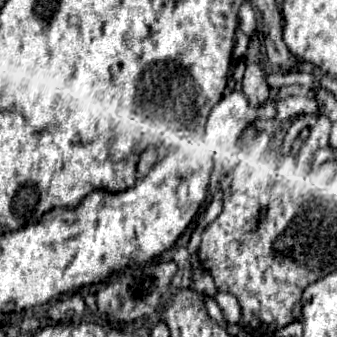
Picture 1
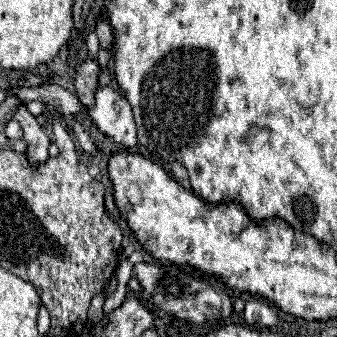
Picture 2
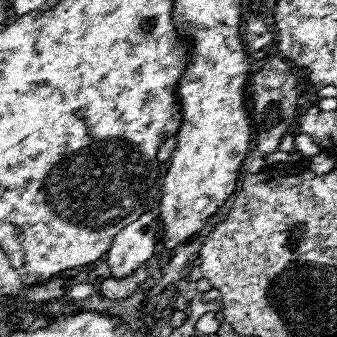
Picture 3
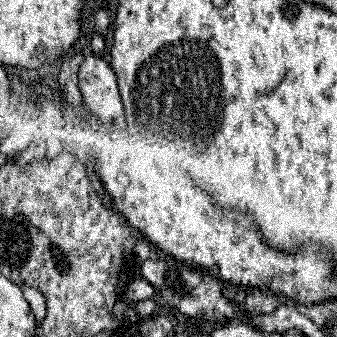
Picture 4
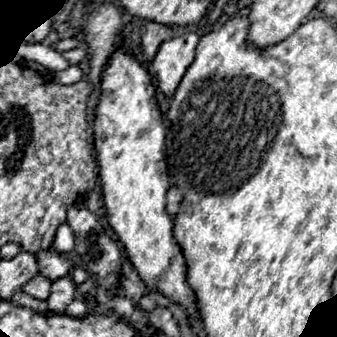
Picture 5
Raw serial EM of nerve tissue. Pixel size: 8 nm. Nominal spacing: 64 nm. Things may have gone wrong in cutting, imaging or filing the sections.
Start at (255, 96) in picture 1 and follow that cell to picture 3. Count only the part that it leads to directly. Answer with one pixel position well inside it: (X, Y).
(118, 289)

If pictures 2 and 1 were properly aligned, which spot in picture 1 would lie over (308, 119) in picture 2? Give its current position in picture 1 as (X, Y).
(14, 110)

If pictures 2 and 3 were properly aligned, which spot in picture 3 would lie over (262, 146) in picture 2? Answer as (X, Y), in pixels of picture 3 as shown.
(104, 90)

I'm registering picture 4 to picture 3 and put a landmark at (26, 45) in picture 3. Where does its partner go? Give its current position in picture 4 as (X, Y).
(333, 89)

